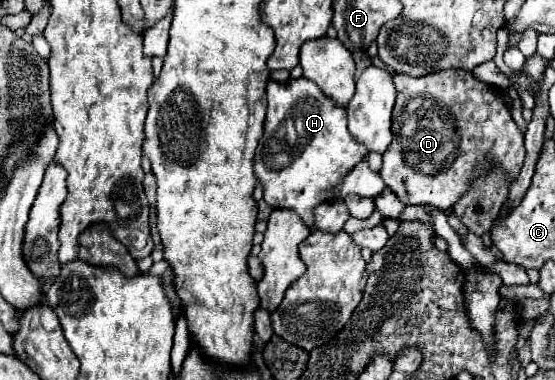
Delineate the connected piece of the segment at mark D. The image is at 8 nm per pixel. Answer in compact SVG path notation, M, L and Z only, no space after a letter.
M437 70L419 78L395 74L393 82L397 90L397 102L393 108L393 142L383 154L383 168L379 174L403 204L429 204L439 210L451 210L453 204L461 200L461 194L469 190L473 166L477 166L481 158L493 158L493 162L507 172L507 178L513 178L513 182L517 180L525 160L525 134L513 122L509 106L501 102L501 94L497 94L495 88L491 90L491 84L481 82L465 70Z

